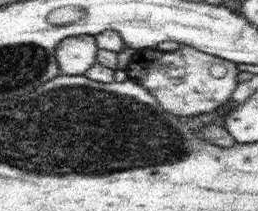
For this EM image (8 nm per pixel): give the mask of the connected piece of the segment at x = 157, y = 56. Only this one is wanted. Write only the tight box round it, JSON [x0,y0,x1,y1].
[127,45,239,120]

